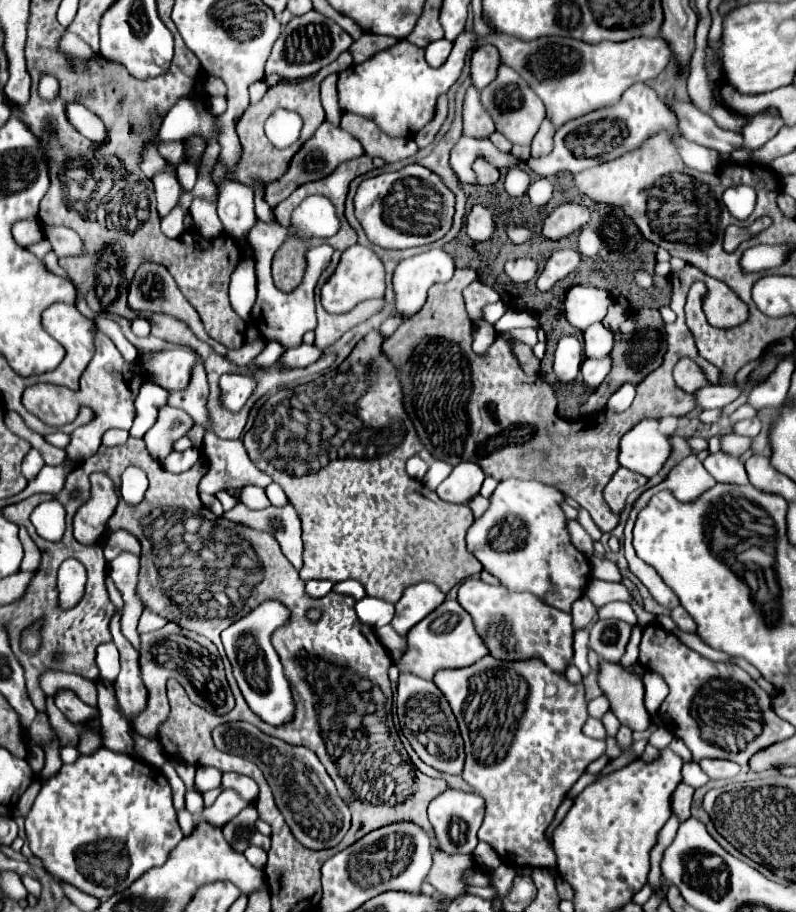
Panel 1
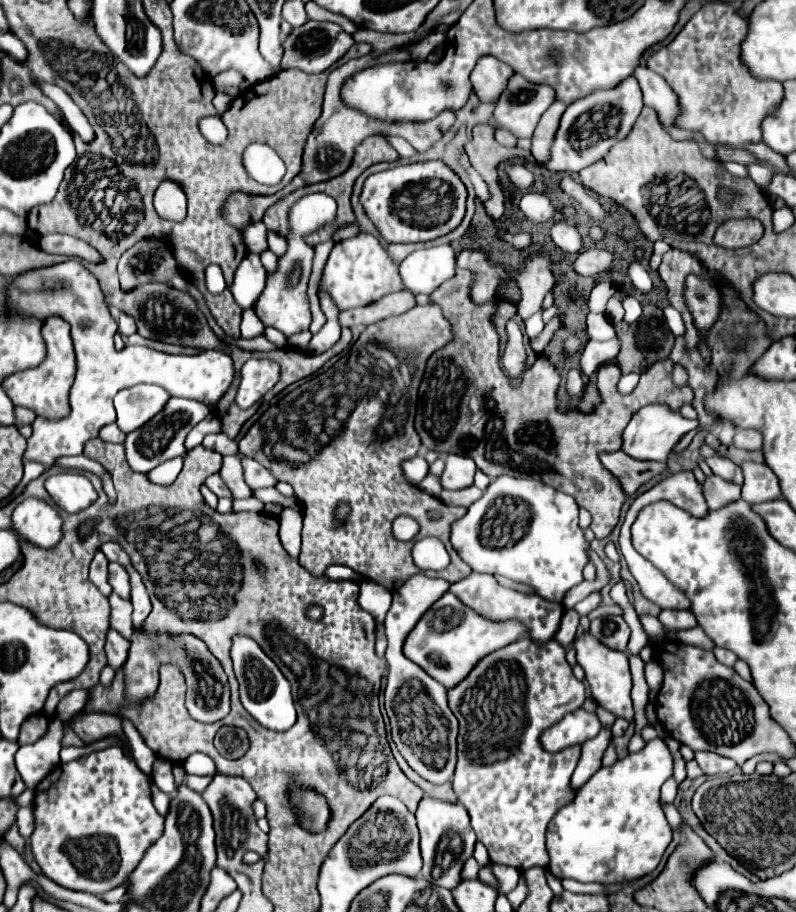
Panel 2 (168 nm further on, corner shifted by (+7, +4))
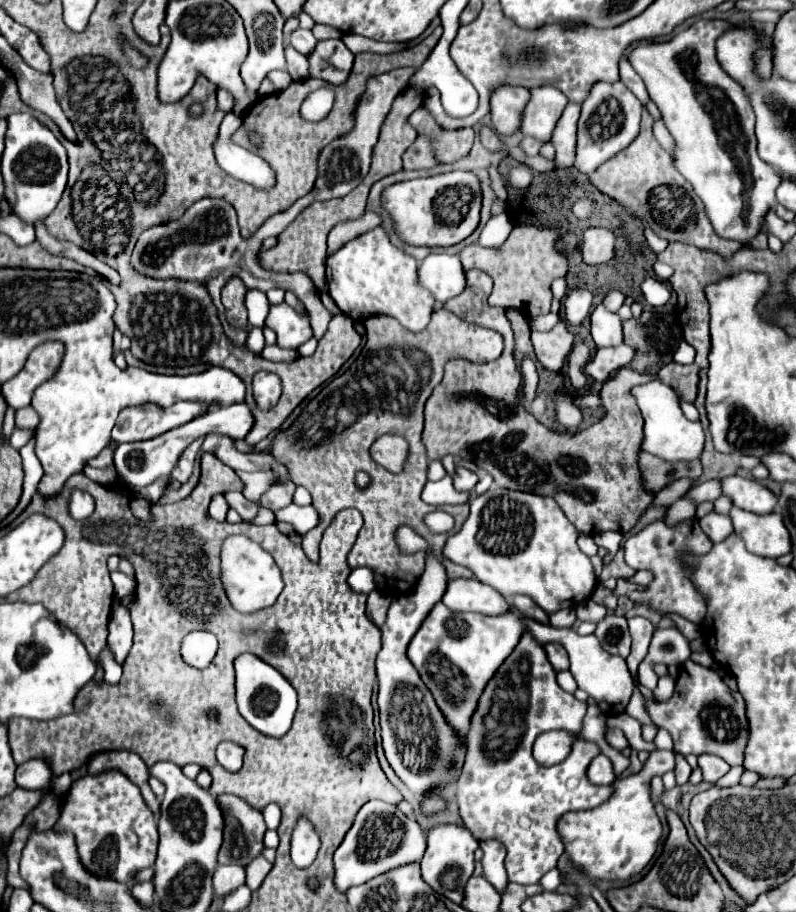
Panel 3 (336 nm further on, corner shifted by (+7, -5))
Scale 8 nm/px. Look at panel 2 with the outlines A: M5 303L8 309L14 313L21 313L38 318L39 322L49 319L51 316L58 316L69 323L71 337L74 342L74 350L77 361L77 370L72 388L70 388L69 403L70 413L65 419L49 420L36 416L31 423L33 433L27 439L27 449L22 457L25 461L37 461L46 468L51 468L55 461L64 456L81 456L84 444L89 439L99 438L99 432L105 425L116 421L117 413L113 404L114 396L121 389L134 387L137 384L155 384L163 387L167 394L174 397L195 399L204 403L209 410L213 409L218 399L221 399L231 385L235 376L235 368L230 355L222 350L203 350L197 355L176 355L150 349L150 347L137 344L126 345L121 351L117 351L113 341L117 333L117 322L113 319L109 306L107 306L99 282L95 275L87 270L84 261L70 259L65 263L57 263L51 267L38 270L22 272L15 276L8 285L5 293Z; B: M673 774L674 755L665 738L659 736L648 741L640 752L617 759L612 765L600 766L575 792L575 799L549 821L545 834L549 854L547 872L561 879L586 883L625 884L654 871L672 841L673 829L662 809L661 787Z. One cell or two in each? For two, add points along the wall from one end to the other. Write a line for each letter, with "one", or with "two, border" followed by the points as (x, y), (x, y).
A: one
B: one

